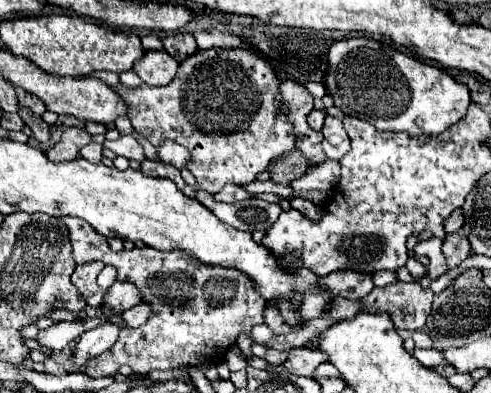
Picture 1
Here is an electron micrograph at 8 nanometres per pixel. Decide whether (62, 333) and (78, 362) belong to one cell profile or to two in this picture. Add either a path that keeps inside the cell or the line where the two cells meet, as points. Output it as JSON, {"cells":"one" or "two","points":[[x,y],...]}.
{"cells":"two","points":[[79,338],[79,336],[83,335],[83,332],[86,332],[87,330],[94,330],[95,328],[102,326],[105,322],[108,322]]}

